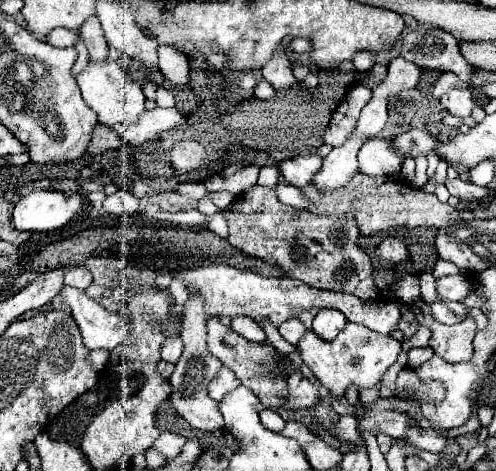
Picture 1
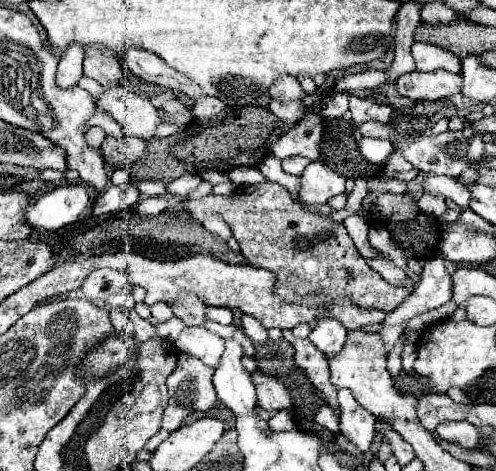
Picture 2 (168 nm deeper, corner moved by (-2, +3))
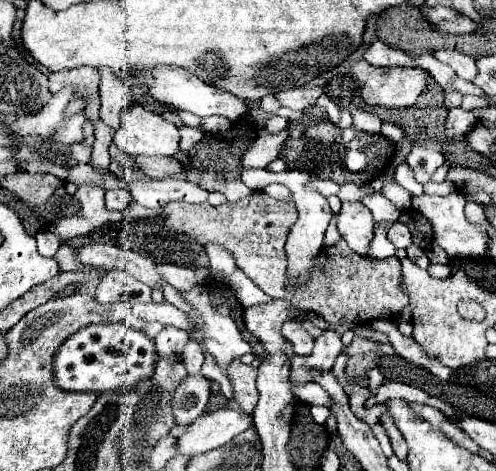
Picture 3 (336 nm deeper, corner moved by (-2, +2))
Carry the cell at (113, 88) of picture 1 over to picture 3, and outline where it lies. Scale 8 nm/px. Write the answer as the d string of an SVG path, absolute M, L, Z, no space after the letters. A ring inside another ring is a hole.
M132 104L122 114L122 128L114 134L114 142L130 156L174 156L180 150L180 132L160 114Z

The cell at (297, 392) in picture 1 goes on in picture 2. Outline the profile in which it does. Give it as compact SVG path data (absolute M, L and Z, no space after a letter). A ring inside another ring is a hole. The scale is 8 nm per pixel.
M256 371L252 375L252 383L258 393L258 405L266 411L282 411L282 409L292 409L292 395L288 385L280 383L276 377L264 375Z

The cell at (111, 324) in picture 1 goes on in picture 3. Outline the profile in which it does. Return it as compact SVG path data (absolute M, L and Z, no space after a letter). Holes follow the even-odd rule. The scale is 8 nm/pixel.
M166 326L156 338L156 352L162 358L174 358L174 360L182 360L182 352L184 346L188 342L188 332L176 326Z

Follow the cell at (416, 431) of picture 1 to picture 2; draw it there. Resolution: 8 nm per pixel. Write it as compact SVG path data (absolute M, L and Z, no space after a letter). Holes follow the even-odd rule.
M460 421L460 423L440 423L436 427L436 433L442 441L450 441L456 443L460 447L468 447L472 449L478 441L480 441L480 433L474 425Z

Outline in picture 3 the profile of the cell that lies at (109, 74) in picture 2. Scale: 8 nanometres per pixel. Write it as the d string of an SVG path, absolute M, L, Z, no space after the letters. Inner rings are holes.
M98 68L102 82L100 82L100 120L110 126L112 130L118 130L122 126L122 110L126 110L132 104L130 88L110 70Z

